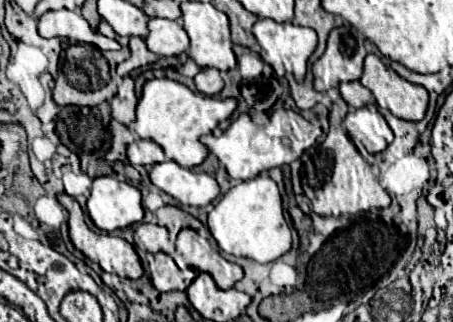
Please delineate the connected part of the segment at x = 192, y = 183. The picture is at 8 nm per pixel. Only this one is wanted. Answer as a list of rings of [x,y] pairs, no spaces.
[[[167,160],[161,164],[153,164],[149,172],[151,182],[173,196],[183,206],[207,206],[219,196],[217,180],[205,172],[193,172],[181,168],[177,162]]]

